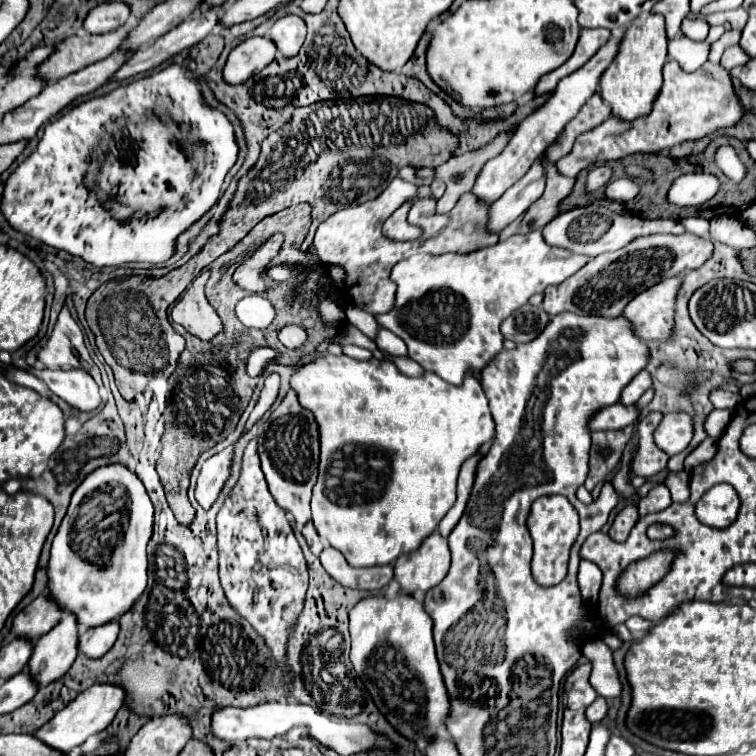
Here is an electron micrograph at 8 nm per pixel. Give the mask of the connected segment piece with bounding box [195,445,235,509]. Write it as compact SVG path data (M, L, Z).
M229 445L205 461L201 475L197 479L197 489L195 489L195 497L203 509L209 509L217 501L221 489L225 487L231 475L233 451L235 451L235 445Z

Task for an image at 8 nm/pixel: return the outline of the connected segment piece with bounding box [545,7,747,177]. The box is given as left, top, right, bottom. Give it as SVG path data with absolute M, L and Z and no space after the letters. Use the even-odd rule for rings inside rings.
M741 7L741 9L729 11L729 13L711 13L711 15L689 13L689 19L705 19L709 25L723 25L725 21L729 21L731 27L735 27L737 31L735 29L725 31L725 35L719 37L711 45L711 51L709 51L711 63L705 63L701 69L697 69L693 73L683 71L675 59L669 59L663 67L661 93L653 101L651 113L645 117L637 117L633 121L623 121L623 119L611 115L609 103L605 103L599 93L589 97L589 101L581 107L581 111L575 115L575 119L571 119L565 125L565 129L559 133L559 137L545 151L545 159L557 163L559 173L563 173L567 177L577 177L579 171L583 171L585 167L591 167L595 163L621 159L621 157L627 157L633 153L655 153L661 149L669 149L669 147L679 145L683 141L691 141L691 139L699 139L703 135L709 135L711 131L715 131L719 127L731 127L741 119L743 111L737 105L737 97L735 97L733 85L729 81L731 71L723 71L721 65L713 65L713 63L719 63L725 47L735 45L737 39L741 37L739 31L747 23L747 11ZM671 87L673 87L673 99L671 99ZM699 119L701 119L701 123L699 123ZM597 123L601 123L601 125L597 125Z

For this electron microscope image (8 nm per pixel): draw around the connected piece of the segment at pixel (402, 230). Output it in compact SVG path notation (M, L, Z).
M403 205L401 209L397 209L385 223L383 223L383 235L389 239L397 239L397 241L405 241L405 239L413 239L421 235L421 229L407 223L407 205Z

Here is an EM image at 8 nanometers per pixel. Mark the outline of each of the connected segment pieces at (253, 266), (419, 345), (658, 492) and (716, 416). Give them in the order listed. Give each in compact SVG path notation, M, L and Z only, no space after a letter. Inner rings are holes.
M276 233L265 243L261 245L247 261L243 261L237 271L233 273L233 279L239 287L251 291L251 293L265 293L265 279L263 273L269 267L271 259L281 251L283 245L283 236L281 233Z
M541 231L513 235L507 241L467 255L413 255L399 261L391 271L391 279L397 283L395 309L375 319L381 327L393 331L407 343L409 357L415 359L423 369L437 373L441 379L453 385L461 385L467 369L473 369L479 377L479 371L501 351L503 335L499 331L499 325L503 319L507 319L515 309L523 307L531 295L543 293L549 285L559 285L569 279L587 261L587 255L547 245L541 237Z
M657 483L641 501L639 501L639 515L647 515L651 511L663 511L671 505L671 493L663 483Z
M713 409L705 421L705 429L707 429L707 435L717 439L721 437L721 433L725 433L727 429L727 423L733 419L733 411L719 411L719 409Z

